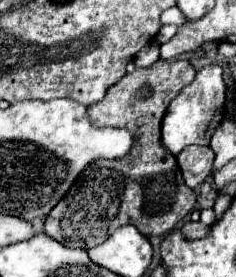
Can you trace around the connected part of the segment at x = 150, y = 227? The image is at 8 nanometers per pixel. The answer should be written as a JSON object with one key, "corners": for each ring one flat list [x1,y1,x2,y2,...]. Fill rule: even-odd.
{"corners":[[155,61,149,67,137,67,119,79,105,97,89,107,89,117,97,125,129,127,135,143,129,155,115,161,95,161,69,193,53,207,45,221,45,233,67,247,95,247,103,243,117,227,135,225,145,237,165,235,195,207,197,193,185,187,177,161,161,145,161,119,173,97,193,81,195,67,189,61]]}

